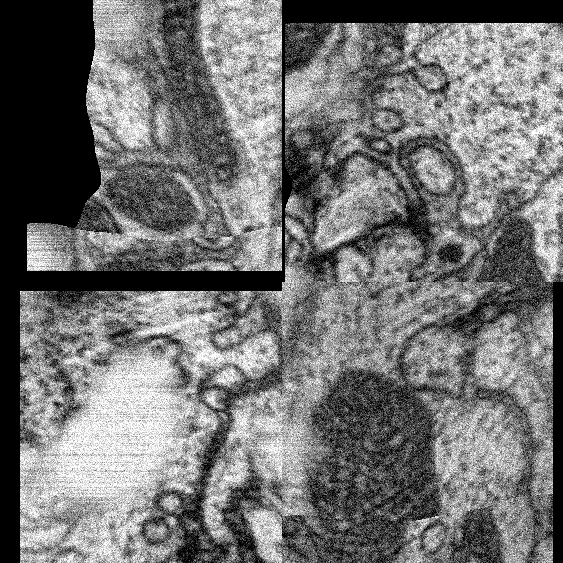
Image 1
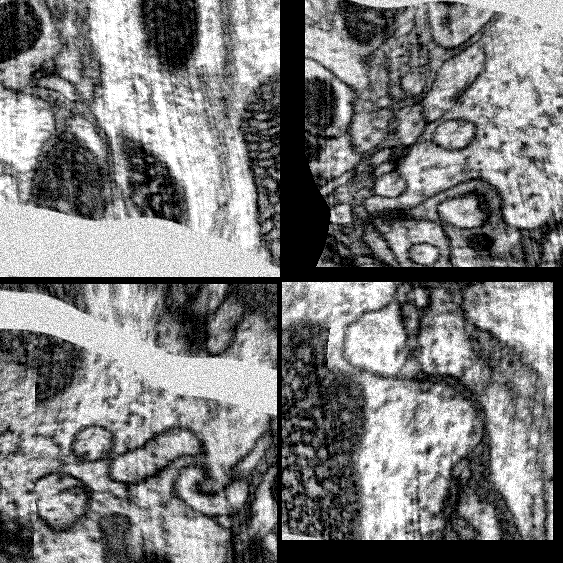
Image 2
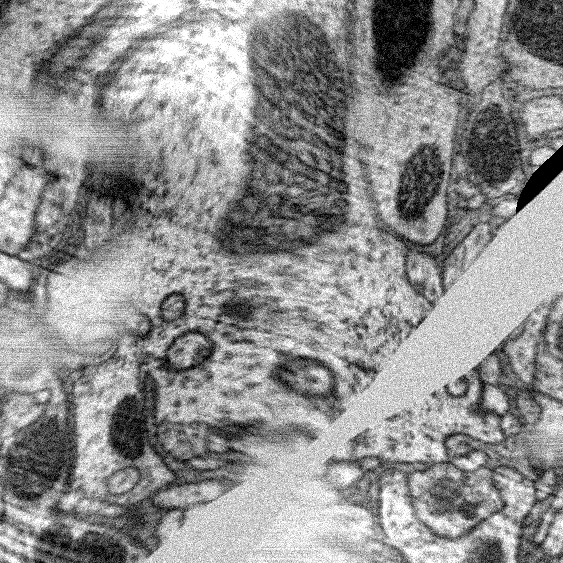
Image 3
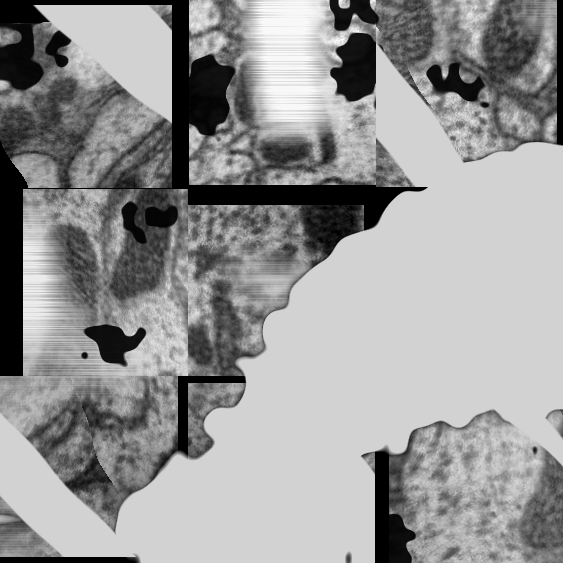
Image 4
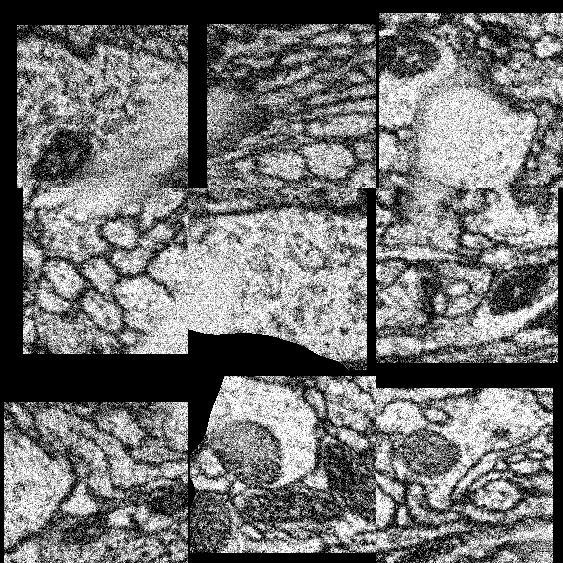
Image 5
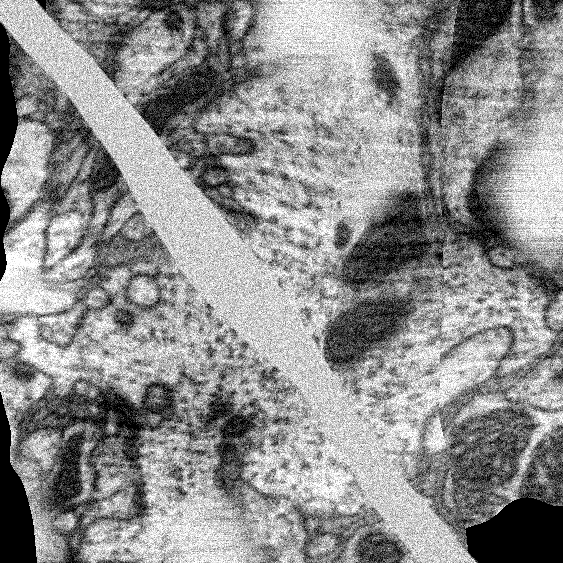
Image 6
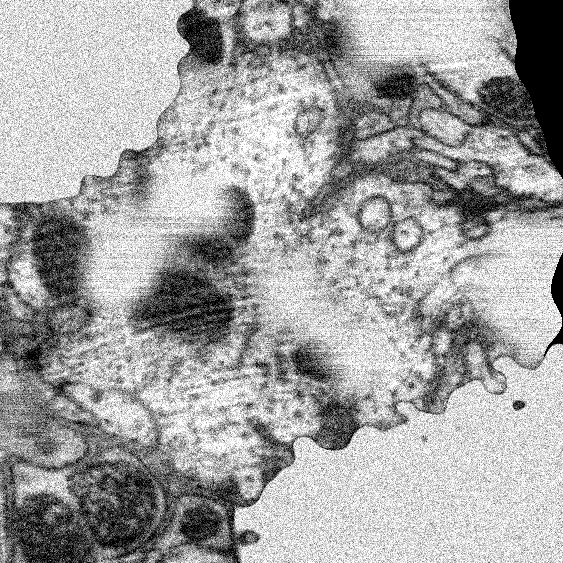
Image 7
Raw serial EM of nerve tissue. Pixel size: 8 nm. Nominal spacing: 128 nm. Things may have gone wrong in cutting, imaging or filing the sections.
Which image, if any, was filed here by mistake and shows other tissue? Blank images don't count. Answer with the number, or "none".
5

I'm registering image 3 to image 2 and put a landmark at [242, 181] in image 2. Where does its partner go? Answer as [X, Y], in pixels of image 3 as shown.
[355, 160]

